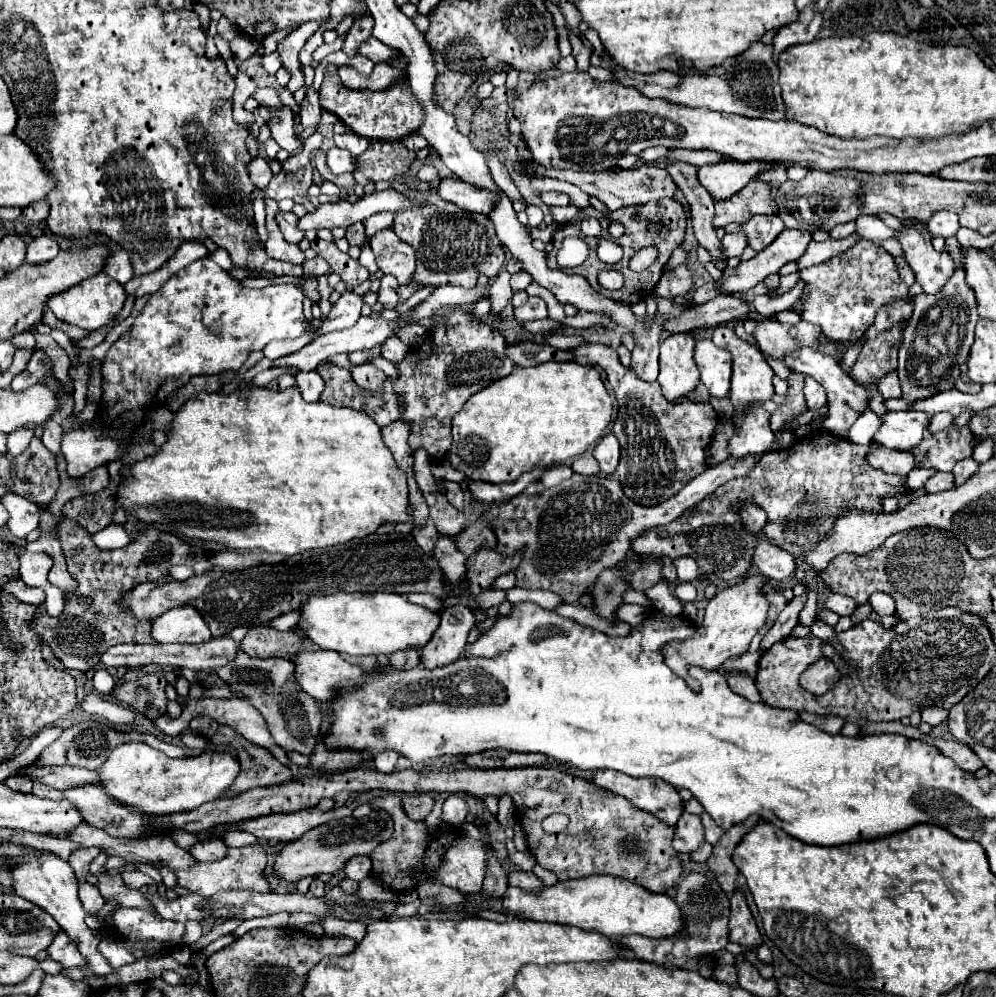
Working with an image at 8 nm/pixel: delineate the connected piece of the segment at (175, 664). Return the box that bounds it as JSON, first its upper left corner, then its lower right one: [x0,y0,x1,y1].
[101,636,237,670]

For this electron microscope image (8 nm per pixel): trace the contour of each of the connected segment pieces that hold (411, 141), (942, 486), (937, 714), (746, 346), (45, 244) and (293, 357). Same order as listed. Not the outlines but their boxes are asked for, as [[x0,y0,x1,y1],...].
[[401,133,428,152],[923,472,953,492],[921,706,949,726],[713,326,775,410],[27,234,59,264],[273,316,405,372]]

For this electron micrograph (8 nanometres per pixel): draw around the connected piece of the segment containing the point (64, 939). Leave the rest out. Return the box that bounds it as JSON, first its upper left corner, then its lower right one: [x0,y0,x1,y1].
[49,930,95,980]

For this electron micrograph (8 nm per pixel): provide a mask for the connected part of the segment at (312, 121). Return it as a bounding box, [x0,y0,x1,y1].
[301,86,321,128]

